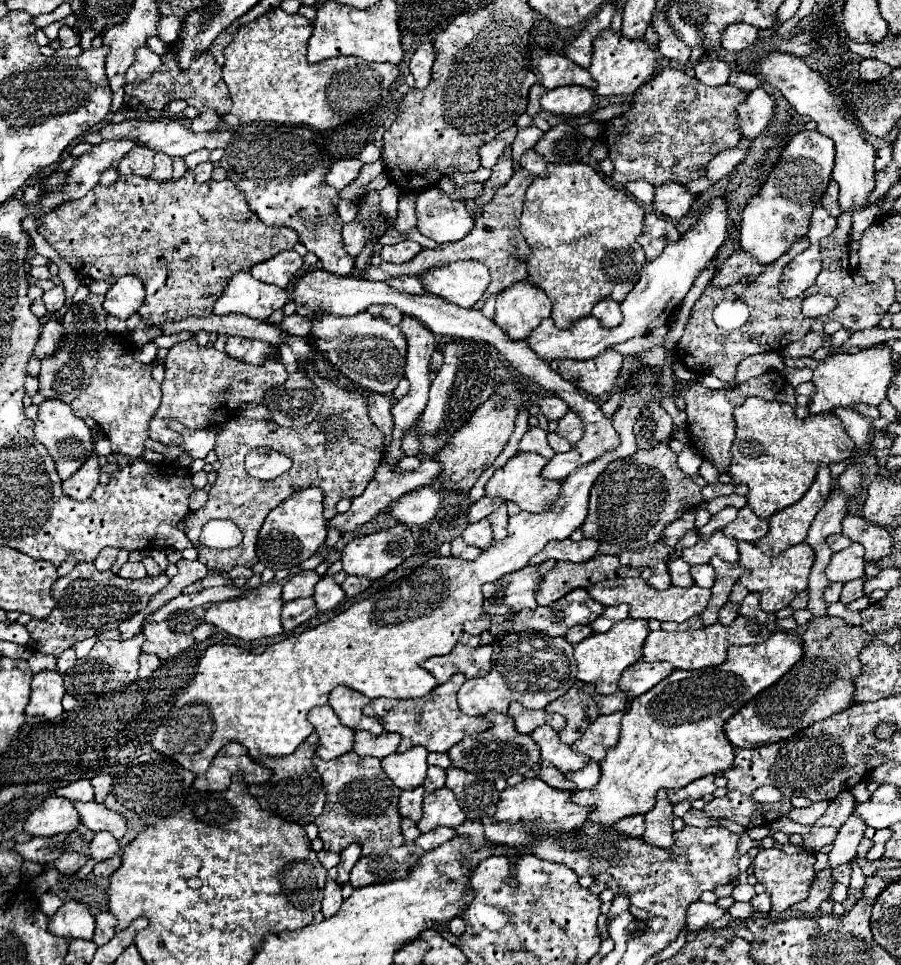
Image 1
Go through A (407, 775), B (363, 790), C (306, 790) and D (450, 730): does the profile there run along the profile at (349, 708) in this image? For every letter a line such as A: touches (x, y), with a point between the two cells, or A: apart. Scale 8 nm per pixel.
A: apart
B: apart
C: apart
D: touches (373, 716)

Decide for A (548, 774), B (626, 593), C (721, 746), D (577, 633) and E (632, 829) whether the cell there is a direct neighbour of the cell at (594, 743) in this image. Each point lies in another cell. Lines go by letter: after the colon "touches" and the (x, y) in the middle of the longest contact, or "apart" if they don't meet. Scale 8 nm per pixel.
A: apart
B: apart
C: touches (617, 740)
D: apart
E: apart

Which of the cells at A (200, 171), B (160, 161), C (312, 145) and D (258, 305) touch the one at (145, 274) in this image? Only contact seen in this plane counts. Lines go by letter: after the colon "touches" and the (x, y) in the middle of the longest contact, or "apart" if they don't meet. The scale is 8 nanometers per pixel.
A: touches (196, 181)
B: touches (159, 181)
C: touches (259, 217)
D: touches (226, 285)

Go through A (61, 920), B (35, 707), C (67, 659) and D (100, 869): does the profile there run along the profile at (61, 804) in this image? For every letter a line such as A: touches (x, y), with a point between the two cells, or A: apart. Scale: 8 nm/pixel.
A: apart
B: apart
C: apart
D: apart

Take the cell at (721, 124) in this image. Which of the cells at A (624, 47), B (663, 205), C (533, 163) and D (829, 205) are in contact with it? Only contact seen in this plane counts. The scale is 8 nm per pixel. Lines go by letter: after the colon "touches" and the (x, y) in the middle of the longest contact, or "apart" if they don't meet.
A: touches (640, 87)
B: touches (671, 181)
C: apart
D: apart

